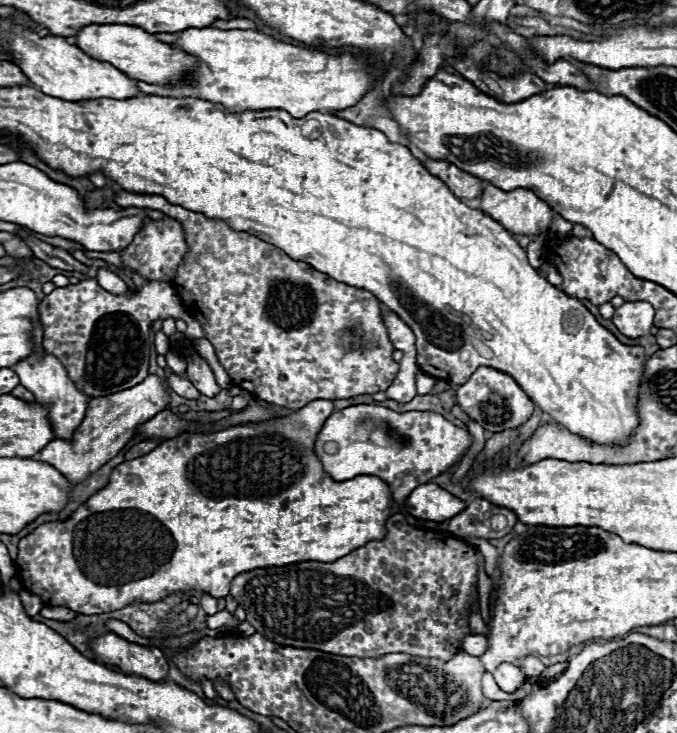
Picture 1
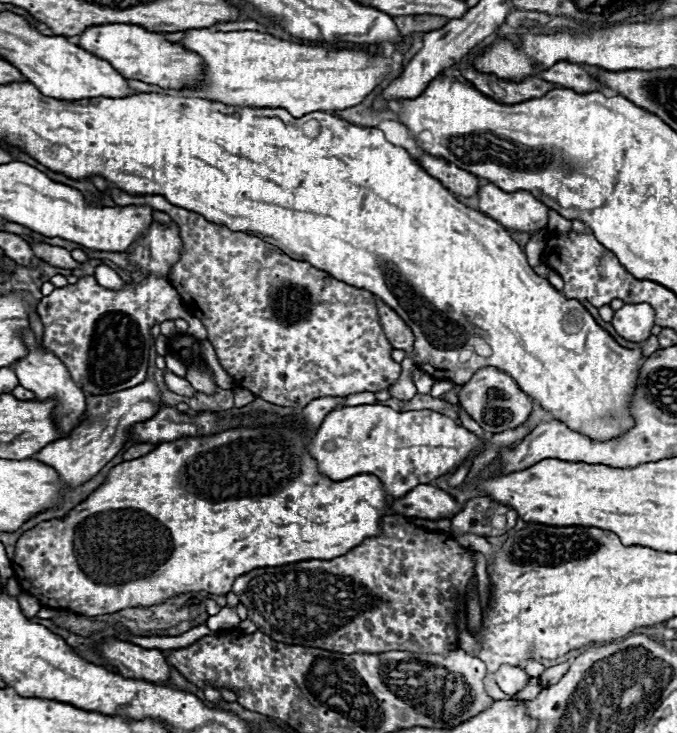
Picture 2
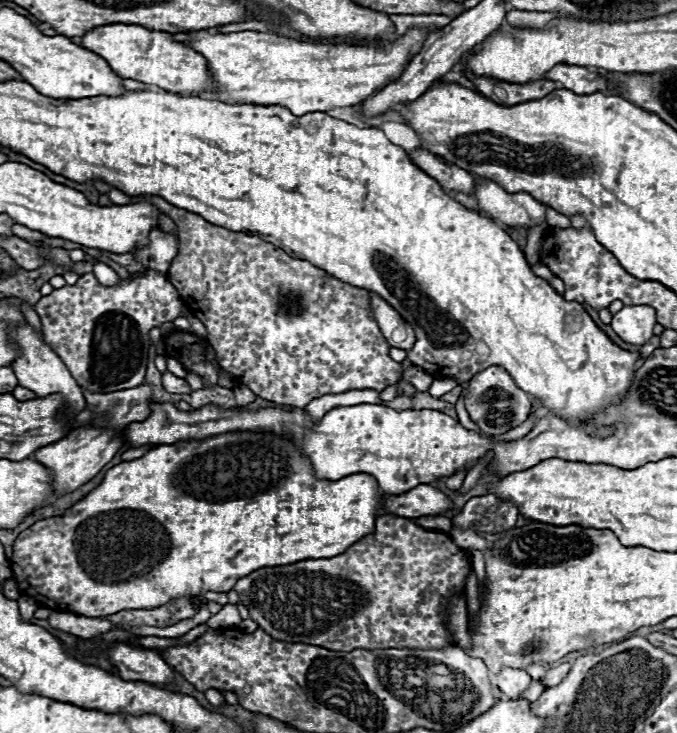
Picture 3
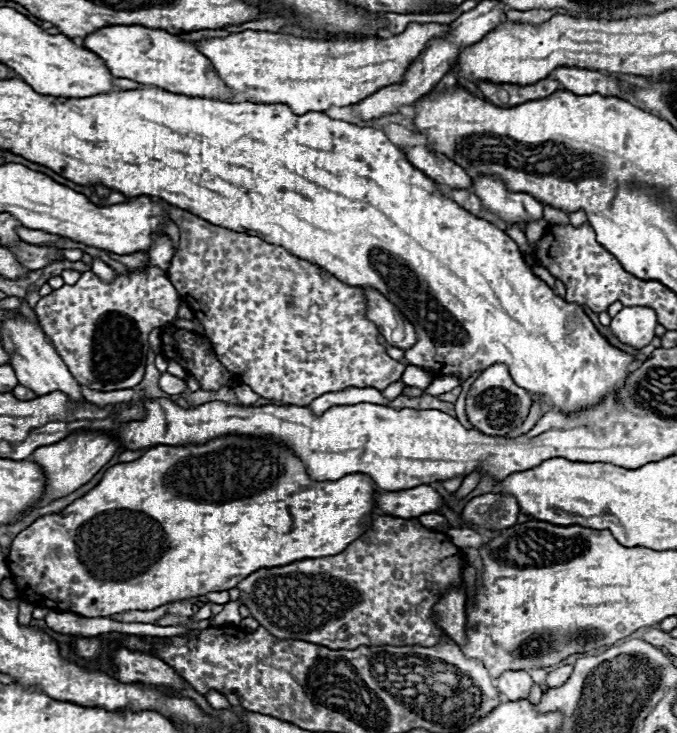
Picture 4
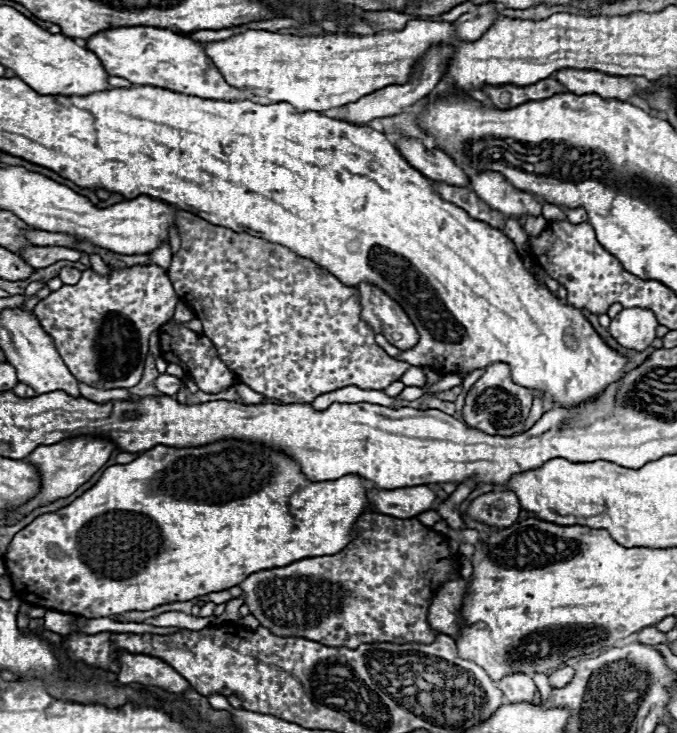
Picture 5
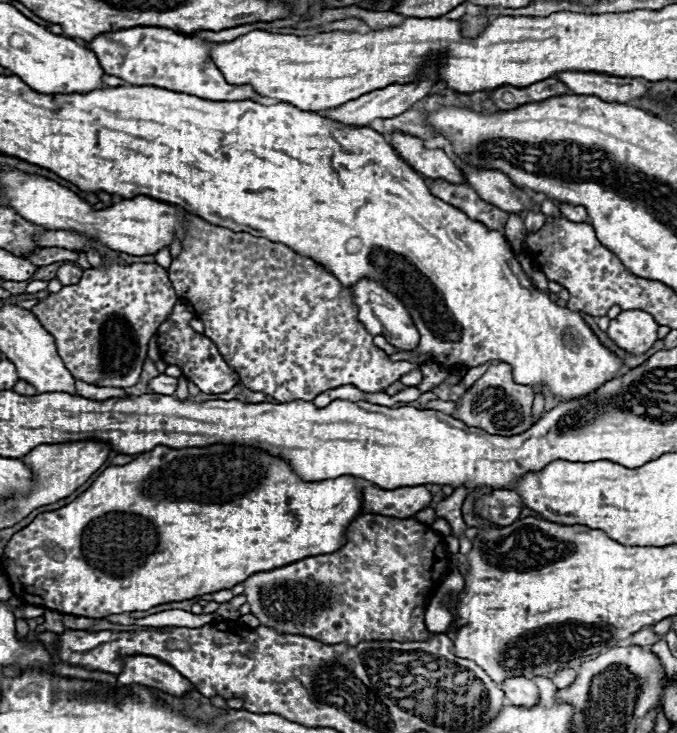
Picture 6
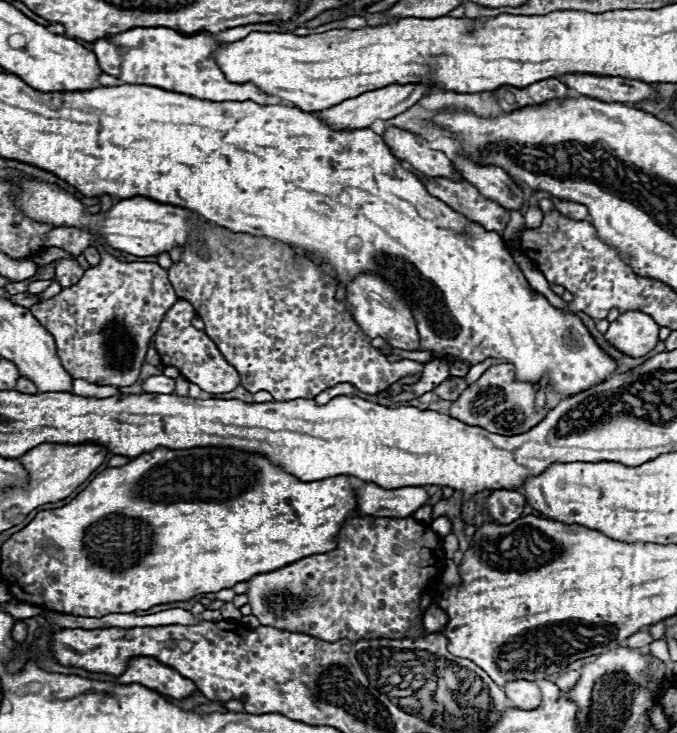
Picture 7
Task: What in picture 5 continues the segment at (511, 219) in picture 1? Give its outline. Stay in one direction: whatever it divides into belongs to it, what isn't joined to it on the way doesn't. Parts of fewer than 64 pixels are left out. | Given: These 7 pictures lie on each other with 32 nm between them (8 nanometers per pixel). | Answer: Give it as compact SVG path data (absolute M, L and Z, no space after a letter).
M476 172L470 174L470 188L484 200L490 208L512 216L538 216L542 204L536 202L530 194L516 190L500 172Z

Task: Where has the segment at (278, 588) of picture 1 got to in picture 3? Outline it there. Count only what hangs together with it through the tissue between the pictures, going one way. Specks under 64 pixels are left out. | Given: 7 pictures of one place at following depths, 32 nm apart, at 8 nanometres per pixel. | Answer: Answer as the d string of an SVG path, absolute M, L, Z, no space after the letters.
M382 514L382 516L376 516L374 532L366 534L362 540L352 544L344 554L334 556L334 558L300 560L300 562L294 562L294 564L286 564L286 566L260 568L260 570L248 574L246 578L240 578L236 582L236 586L234 586L234 590L240 594L240 602L250 610L250 618L256 620L258 626L264 628L276 640L316 644L316 646L322 646L322 648L328 648L328 650L342 650L342 652L352 652L356 648L368 648L368 650L376 650L376 648L424 648L424 650L430 650L430 648L442 648L444 644L452 642L452 634L444 628L444 612L440 610L440 604L442 604L442 600L446 604L446 600L452 594L464 590L464 582L466 582L468 570L470 570L470 556L468 556L468 552L458 548L448 534L426 530L426 528L418 526L410 518Z

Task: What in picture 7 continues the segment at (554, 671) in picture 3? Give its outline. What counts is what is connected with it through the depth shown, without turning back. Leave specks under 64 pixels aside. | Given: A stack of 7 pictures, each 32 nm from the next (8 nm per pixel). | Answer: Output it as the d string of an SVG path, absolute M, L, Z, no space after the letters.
M570 670L570 672L564 672L564 674L560 674L560 678L556 680L556 684L558 684L558 686L564 690L564 692L570 692L570 690L576 686L578 678L580 678L580 672L574 672L574 670Z

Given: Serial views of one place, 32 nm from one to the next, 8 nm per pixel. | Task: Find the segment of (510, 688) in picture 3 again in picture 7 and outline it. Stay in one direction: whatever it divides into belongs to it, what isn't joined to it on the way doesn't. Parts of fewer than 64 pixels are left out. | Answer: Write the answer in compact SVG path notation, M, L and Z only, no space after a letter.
M514 680L512 684L504 686L508 700L512 702L514 708L522 708L522 710L534 710L540 706L542 702L542 694L536 682L528 682L528 680Z

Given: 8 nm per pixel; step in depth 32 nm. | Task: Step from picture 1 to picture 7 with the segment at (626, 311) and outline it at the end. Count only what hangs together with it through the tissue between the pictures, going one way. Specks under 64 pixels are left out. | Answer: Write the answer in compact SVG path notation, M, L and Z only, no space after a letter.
M624 312L610 324L604 338L626 356L646 356L658 344L658 324L644 312Z

